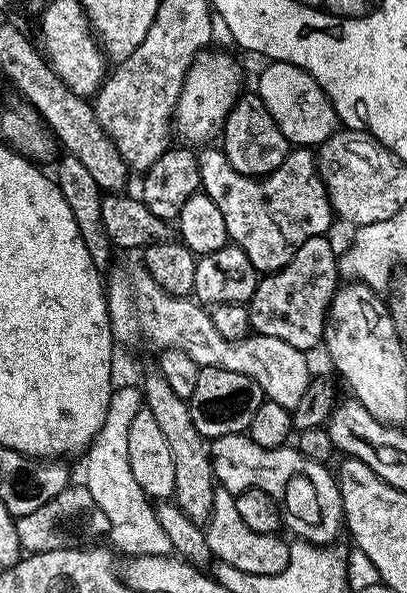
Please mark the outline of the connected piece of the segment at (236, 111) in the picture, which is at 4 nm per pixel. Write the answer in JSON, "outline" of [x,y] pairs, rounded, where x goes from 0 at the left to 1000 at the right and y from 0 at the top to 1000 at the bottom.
{"outline":[[[627,153],[602,155],[570,175],[570,185],[550,201],[548,224],[545,250],[565,282],[575,282],[575,288],[607,298],[656,298],[661,292],[693,282],[703,261],[713,256],[703,228],[683,221],[683,207],[673,207],[673,194],[654,187],[654,174],[644,174],[639,159]]]}

